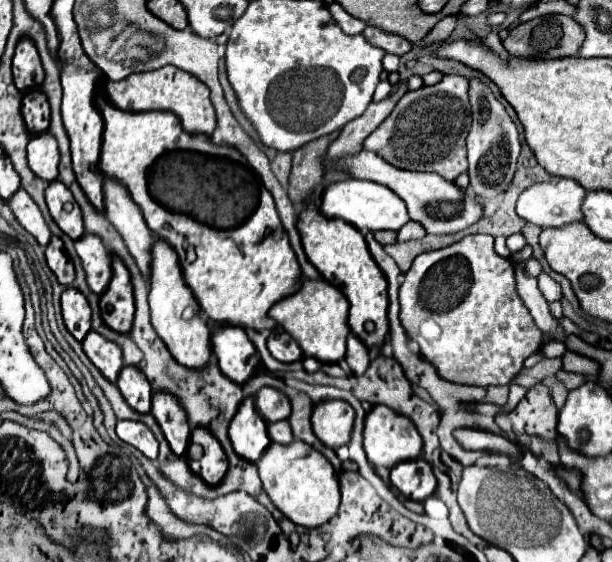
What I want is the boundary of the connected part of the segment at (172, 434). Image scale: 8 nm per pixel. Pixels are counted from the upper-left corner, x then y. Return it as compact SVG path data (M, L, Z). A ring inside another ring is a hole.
M167 390L155 392L151 400L151 414L157 418L171 450L177 456L185 456L185 450L189 446L191 426L189 426L187 412L181 406L179 398Z

